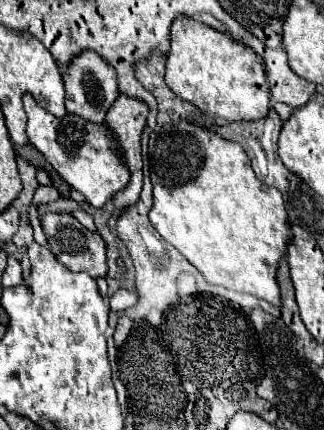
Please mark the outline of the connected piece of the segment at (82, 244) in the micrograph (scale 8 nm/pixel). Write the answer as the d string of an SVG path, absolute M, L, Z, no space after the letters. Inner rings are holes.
M49 212L45 216L41 216L41 226L43 226L43 232L47 236L47 244L49 244L49 250L69 268L69 270L79 270L79 272L87 272L89 276L97 278L97 276L107 276L107 264L105 264L105 256L107 256L107 250L105 250L105 240L97 234L97 232L91 232L87 228L83 228L73 214L69 212Z

